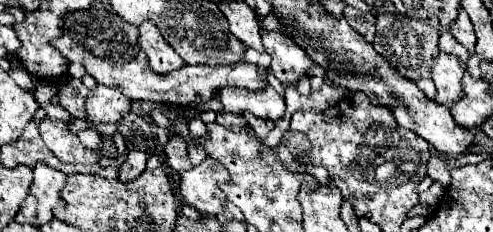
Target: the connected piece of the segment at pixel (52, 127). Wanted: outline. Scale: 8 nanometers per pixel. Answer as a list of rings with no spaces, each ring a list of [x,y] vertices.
[[[41,119],[37,129],[47,145],[47,149],[61,161],[61,163],[99,163],[103,157],[115,159],[115,145],[111,137],[103,135],[101,145],[95,149],[87,149],[75,131],[69,129],[71,121],[55,121],[55,119]]]

